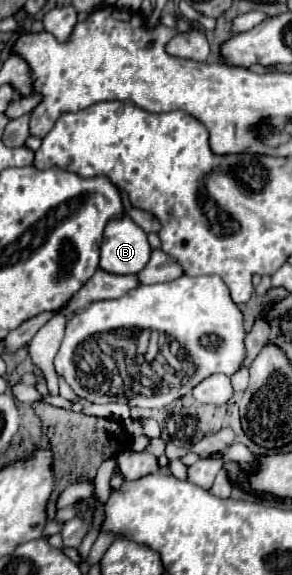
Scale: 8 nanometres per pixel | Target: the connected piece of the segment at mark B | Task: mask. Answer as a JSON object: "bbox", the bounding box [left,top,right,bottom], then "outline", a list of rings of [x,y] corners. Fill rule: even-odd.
{"bbox":[100,217,150,275],"outline":[[[130,217],[110,221],[104,229],[100,269],[114,275],[136,275],[148,263],[150,253],[146,233]]]}

